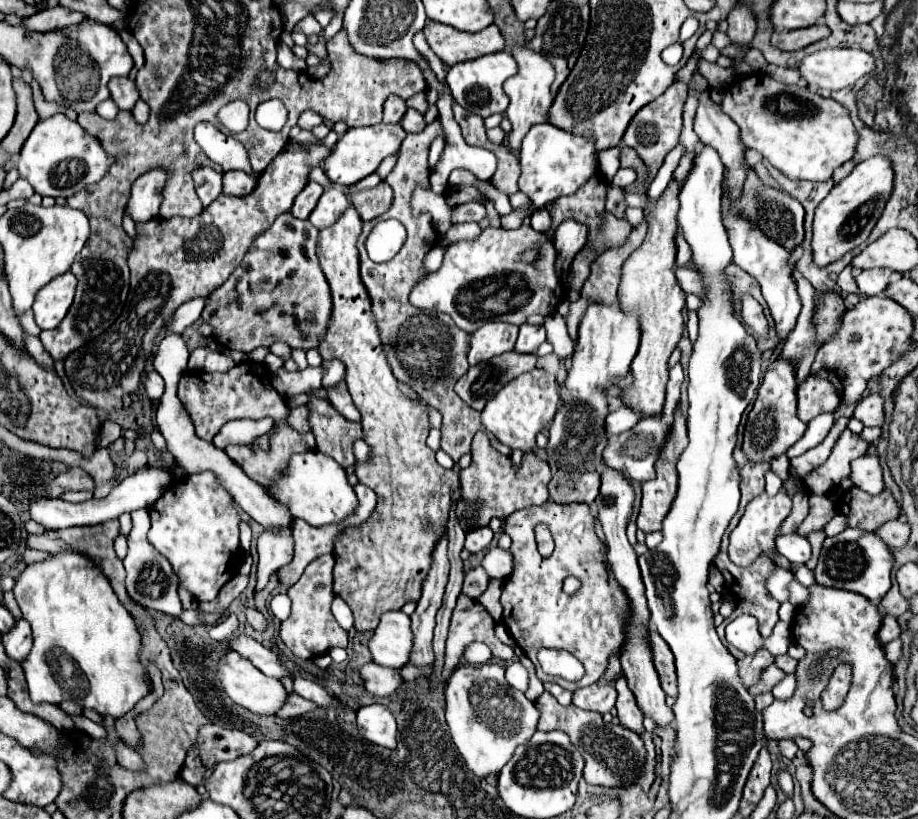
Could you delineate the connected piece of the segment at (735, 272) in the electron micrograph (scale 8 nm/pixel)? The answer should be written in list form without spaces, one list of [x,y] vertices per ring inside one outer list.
[[[730,263],[728,267],[726,267],[726,277],[728,277],[728,281],[730,281],[730,285],[732,285],[732,296],[734,301],[734,310],[735,315],[739,318],[740,315],[740,298],[746,291],[764,307],[764,311],[766,311],[766,317],[772,321],[772,317],[770,317],[770,313],[768,313],[768,305],[766,305],[766,301],[764,301],[764,297],[762,297],[762,293],[760,293],[760,285],[758,285],[758,281],[756,279],[752,279],[746,271],[742,271],[738,265],[734,265],[734,263]]]

